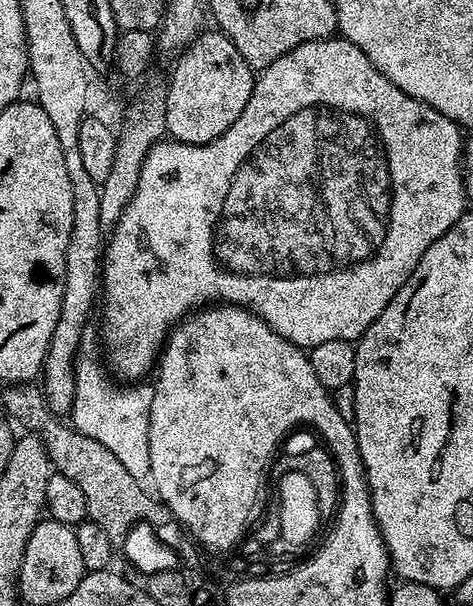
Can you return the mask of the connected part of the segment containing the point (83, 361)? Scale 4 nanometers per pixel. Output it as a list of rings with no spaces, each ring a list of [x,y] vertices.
[[[89,337],[82,338],[80,355],[75,366],[77,369],[77,380],[75,381],[75,393],[73,394],[73,409],[71,412],[71,418],[73,418],[73,420],[71,420],[71,426],[79,433],[85,434],[87,437],[94,438],[95,441],[99,441],[99,443],[102,444],[104,448],[111,450],[112,453],[115,453],[119,459],[120,464],[122,464],[124,468],[127,469],[128,473],[131,473],[131,476],[140,481],[148,480],[150,478],[149,466],[151,465],[151,449],[149,448],[149,414],[151,413],[151,401],[153,400],[152,386],[150,386],[148,382],[141,381],[136,385],[119,385],[123,387],[116,387],[116,385],[113,384],[111,380],[109,380],[109,377],[111,378],[110,372],[106,370],[106,368],[103,366],[102,360],[99,358],[98,344],[96,347],[96,345],[93,344],[91,340],[89,340]]]

